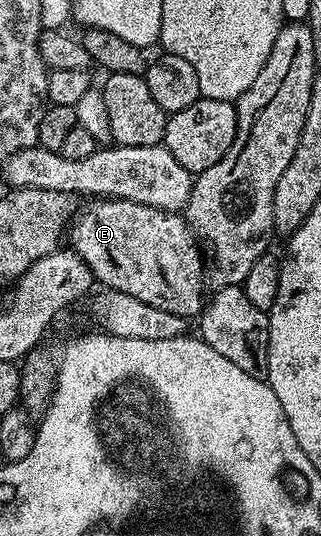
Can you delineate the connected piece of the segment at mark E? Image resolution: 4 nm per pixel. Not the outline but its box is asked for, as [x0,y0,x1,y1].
[70,198,206,320]

